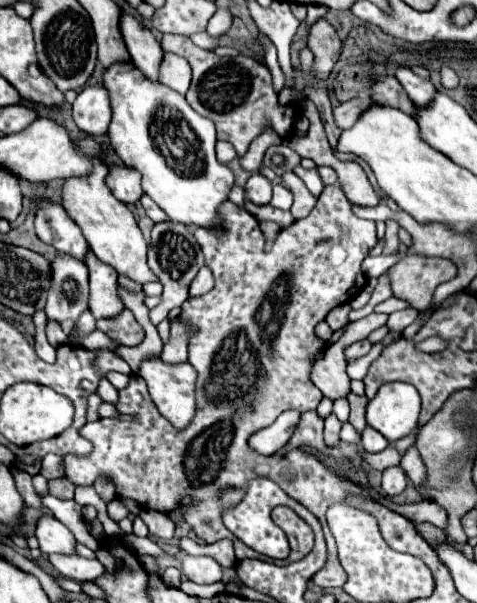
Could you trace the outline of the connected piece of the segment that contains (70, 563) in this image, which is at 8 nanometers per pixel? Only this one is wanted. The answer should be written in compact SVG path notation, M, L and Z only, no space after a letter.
M48 555L48 561L62 577L74 581L92 581L104 573L104 567L97 559L88 559L80 555Z

